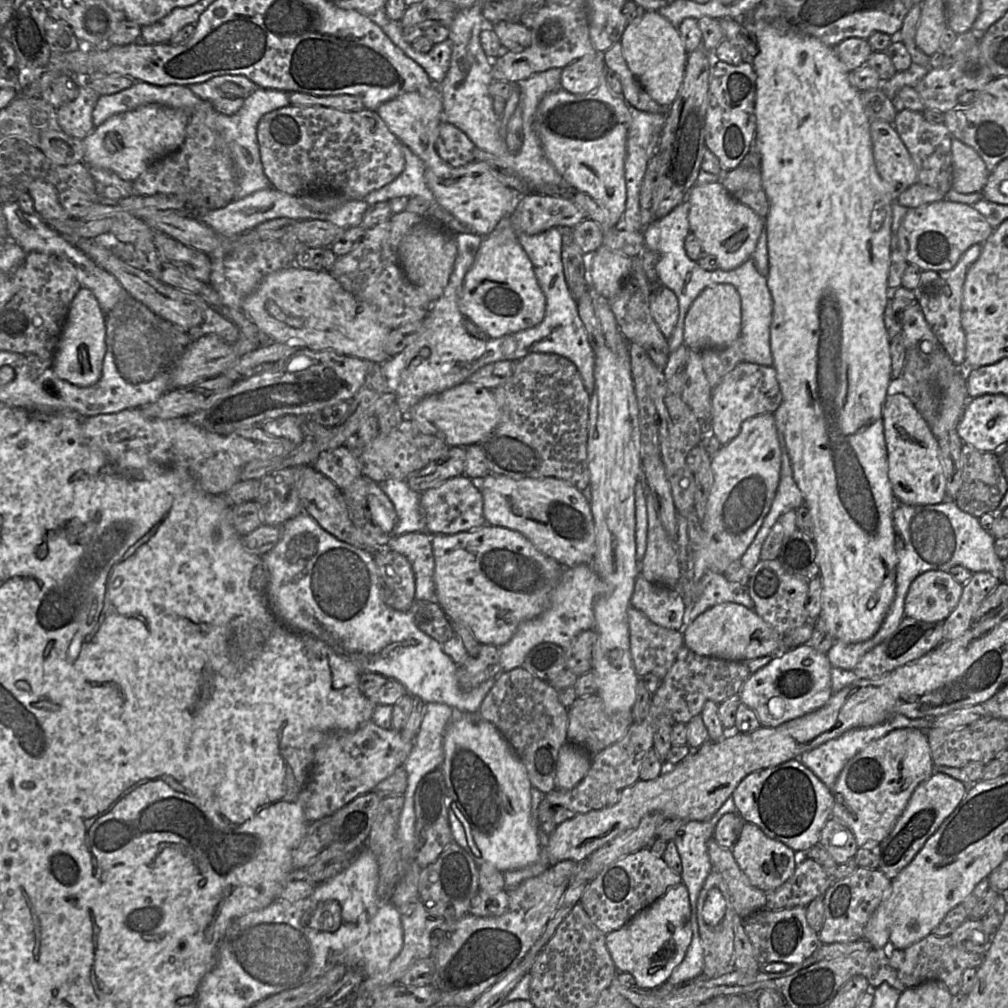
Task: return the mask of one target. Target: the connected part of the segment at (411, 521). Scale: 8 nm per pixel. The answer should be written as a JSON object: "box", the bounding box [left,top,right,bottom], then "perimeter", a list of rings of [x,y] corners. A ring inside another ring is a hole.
{"box":[380,480,427,538],"perimeter":[[[388,480],[380,484],[396,513],[390,538],[408,532],[427,532],[426,520],[420,505],[421,493],[412,490],[406,480]]]}

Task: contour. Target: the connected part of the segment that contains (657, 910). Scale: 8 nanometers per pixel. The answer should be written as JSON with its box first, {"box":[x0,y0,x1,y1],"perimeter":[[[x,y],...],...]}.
{"box":[606,882,692,989],"perimeter":[[[681,882],[678,885],[670,888],[662,897],[657,899],[648,907],[641,910],[638,914],[636,914],[626,925],[622,928],[615,930],[606,934],[606,947],[611,955],[611,958],[619,972],[628,972],[632,974],[636,980],[636,987],[641,989],[653,989],[658,988],[665,984],[669,977],[671,976],[673,970],[683,961],[687,949],[691,943],[692,939],[692,927],[691,927],[691,905],[689,899],[689,892],[687,887]]]}

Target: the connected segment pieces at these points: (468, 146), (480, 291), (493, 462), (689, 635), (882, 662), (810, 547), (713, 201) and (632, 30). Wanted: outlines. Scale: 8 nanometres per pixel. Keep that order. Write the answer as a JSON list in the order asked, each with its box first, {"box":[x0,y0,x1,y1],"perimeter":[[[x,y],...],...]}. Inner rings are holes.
[{"box":[435,121,475,167],"perimeter":[[[441,121],[435,141],[435,150],[451,167],[461,167],[474,161],[475,145],[459,128]]]},{"box":[459,216,546,338],"perimeter":[[[509,216],[503,217],[493,231],[483,237],[475,262],[464,278],[459,305],[464,317],[482,328],[489,338],[528,329],[543,320],[546,298]]]},{"box":[481,352,591,490],"perimeter":[[[533,352],[515,361],[512,376],[493,389],[501,411],[495,429],[481,440],[491,473],[515,480],[524,478],[555,477],[584,490],[590,482],[588,468],[588,420],[591,395],[584,386],[577,366],[568,358],[555,353]]]},{"box":[682,603,783,662],"perimeter":[[[723,603],[700,614],[682,629],[684,646],[700,656],[728,661],[748,662],[775,655],[782,649],[783,635],[768,625],[754,610],[737,603]]]},{"box":[854,617,943,679],"perimeter":[[[905,617],[897,629],[859,660],[854,673],[859,679],[878,678],[924,656],[943,641],[943,622],[928,623]]]},{"box":[778,529,819,582],"perimeter":[[[798,529],[784,540],[778,560],[785,571],[805,582],[819,576],[815,543]]]},{"box":[688,182,765,270],"perimeter":[[[721,182],[695,184],[690,190],[688,221],[690,232],[699,240],[702,251],[713,255],[722,270],[733,270],[750,259],[765,228],[764,218],[735,199]]]},{"box":[620,11,688,108],"perimeter":[[[646,11],[641,19],[627,25],[620,44],[628,68],[645,91],[658,104],[669,108],[682,86],[688,56],[677,28],[659,12]]]}]

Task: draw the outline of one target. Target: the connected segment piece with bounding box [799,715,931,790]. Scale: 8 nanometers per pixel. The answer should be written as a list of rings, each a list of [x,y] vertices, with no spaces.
[[[895,715],[887,721],[875,726],[849,730],[837,738],[831,739],[810,751],[804,752],[799,756],[799,760],[803,765],[809,768],[828,789],[832,790],[845,765],[872,742],[897,729],[918,728],[925,731],[930,728],[930,725],[931,719],[911,719],[904,715]]]

